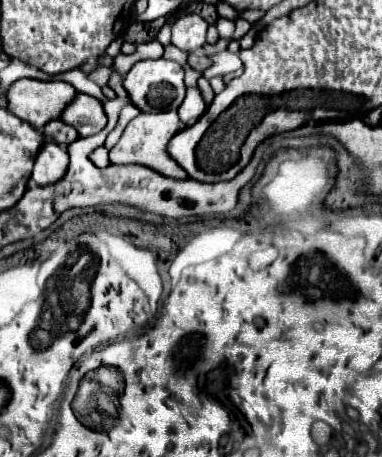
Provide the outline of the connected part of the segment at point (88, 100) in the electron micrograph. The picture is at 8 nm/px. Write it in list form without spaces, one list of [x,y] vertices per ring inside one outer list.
[[[78,94],[70,108],[64,110],[62,120],[74,126],[80,136],[92,136],[106,126],[106,112],[100,100],[88,94]]]

